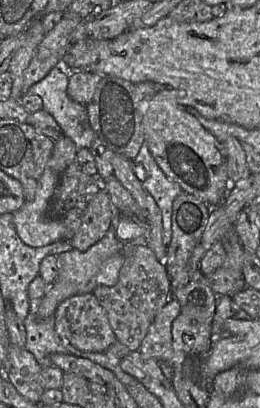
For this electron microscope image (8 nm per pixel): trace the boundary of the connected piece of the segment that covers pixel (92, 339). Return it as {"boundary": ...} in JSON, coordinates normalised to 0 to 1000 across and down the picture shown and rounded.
{"boundary":[[[354,718],[296,721],[250,733],[215,755],[208,777],[212,814],[304,858],[388,863],[450,833],[408,762]]]}

